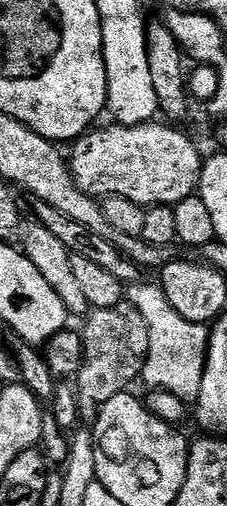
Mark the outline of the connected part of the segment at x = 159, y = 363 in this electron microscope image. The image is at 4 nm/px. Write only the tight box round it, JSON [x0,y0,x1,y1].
[127,282,210,402]

